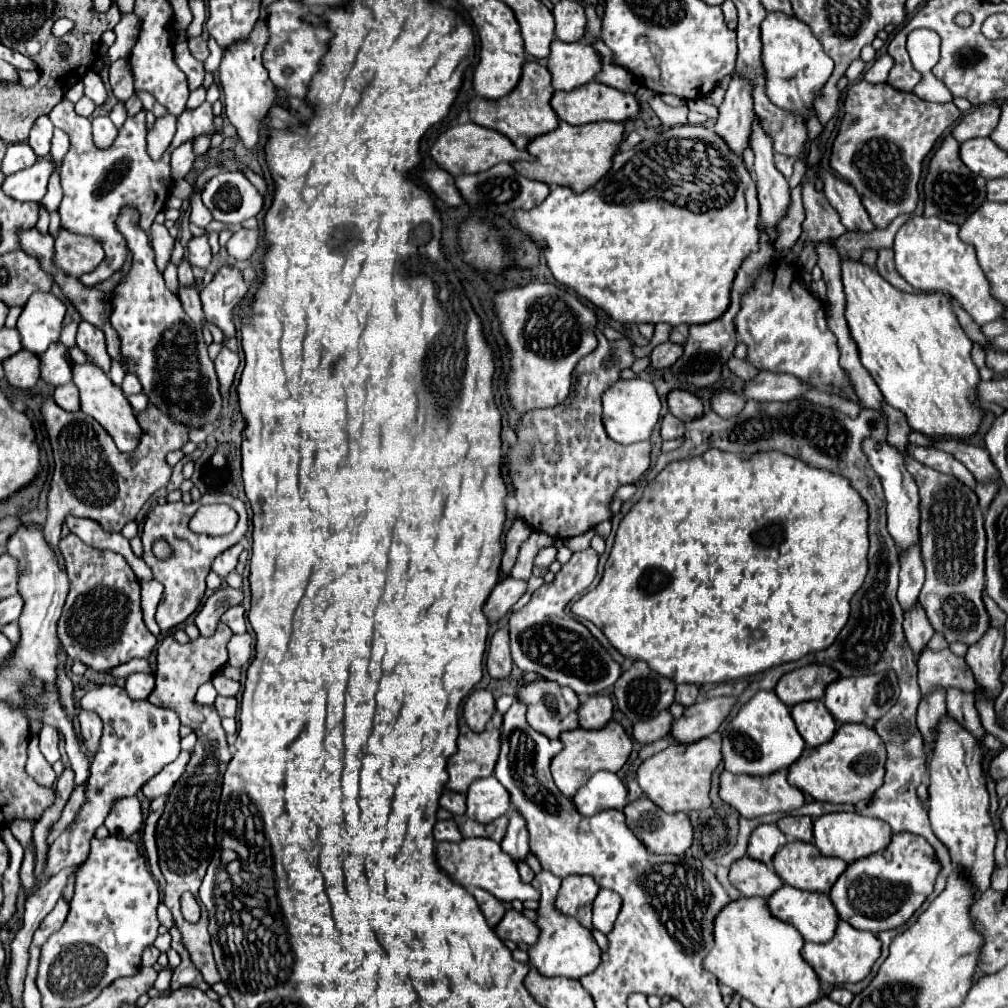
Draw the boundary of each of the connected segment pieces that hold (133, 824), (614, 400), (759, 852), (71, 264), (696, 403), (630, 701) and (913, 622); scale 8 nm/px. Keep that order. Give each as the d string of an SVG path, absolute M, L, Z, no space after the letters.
M127 797L127 799L117 799L115 807L111 807L111 813L105 819L105 827L113 837L127 839L135 831L139 831L143 823L141 817L141 805L137 797Z
M639 377L629 379L629 381L619 379L603 395L603 423L605 423L605 431L607 431L607 435L613 441L623 443L623 445L649 439L653 427L659 421L659 411L661 411L661 401L659 401L659 395L657 395L653 383L649 383L645 379L639 379Z
M759 825L751 839L749 839L749 847L747 847L747 855L751 859L757 859L765 865L771 865L773 855L787 843L787 837L779 831L777 825Z
M59 229L55 237L55 269L69 277L79 277L93 271L103 261L99 239L75 235Z
M673 389L667 395L667 403L669 403L669 411L681 419L683 423L693 421L703 417L703 403L697 395L683 391L683 389Z
M633 661L615 683L615 699L625 717L633 723L651 719L669 709L675 695L675 683L657 675L643 661Z
M921 605L915 607L915 611L905 613L903 629L905 629L905 637L907 637L909 645L911 645L911 649L915 651L915 655L919 655L925 649L925 645L931 639L931 635L935 633Z

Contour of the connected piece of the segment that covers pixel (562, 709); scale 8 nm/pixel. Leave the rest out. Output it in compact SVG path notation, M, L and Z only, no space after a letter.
M539 679L533 681L529 685L523 685L519 689L519 699L527 705L527 721L529 725L543 733L545 737L551 739L559 739L559 735L563 731L573 731L579 727L579 719L577 719L577 709L579 709L579 697L573 689L569 687L561 687L555 681L547 681L547 679Z

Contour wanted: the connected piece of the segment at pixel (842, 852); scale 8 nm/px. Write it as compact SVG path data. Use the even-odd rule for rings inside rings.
M827 813L813 821L813 841L815 841L815 847L821 851L821 855L839 857L847 863L853 863L857 859L869 857L885 849L891 843L891 835L893 833L891 833L891 827L887 827L887 823L873 817L857 815L857 813Z

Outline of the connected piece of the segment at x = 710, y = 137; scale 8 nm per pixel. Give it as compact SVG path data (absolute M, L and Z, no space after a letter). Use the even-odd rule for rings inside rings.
M703 125L671 127L671 129L657 133L655 137L641 141L637 147L633 147L629 151L619 151L613 159L613 167L595 185L595 189L591 187L585 193L577 195L569 187L555 187L541 205L535 205L531 211L519 209L517 213L513 213L509 217L509 221L515 229L519 229L531 241L535 241L535 245L539 249L547 247L547 265L549 265L553 277L561 285L573 289L579 297L601 307L615 321L637 323L637 325L639 323L653 323L653 325L655 323L671 323L673 327L677 327L681 323L693 325L693 323L709 323L711 319L717 319L729 307L729 291L731 291L731 283L735 279L735 271L739 269L741 261L751 251L757 251L757 247L759 247L759 231L757 231L759 203L757 203L757 191L753 185L753 179L751 179L749 171L745 169L743 159L739 159L735 153L731 153L731 149L725 145L725 141L721 137L717 137L713 131L705 129Z

